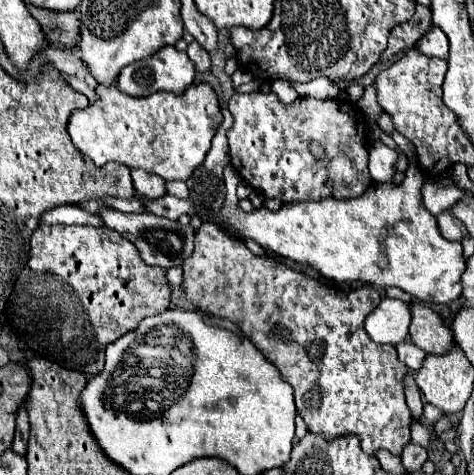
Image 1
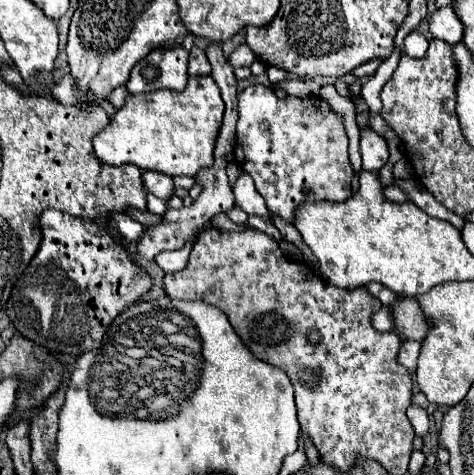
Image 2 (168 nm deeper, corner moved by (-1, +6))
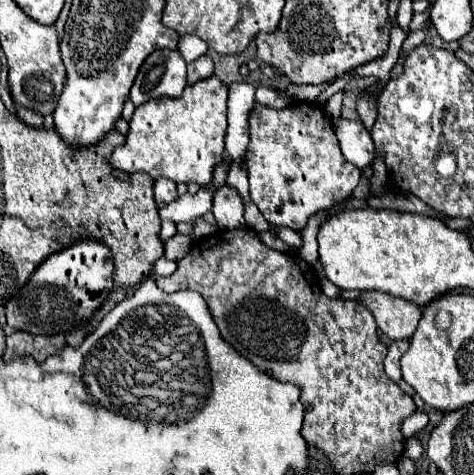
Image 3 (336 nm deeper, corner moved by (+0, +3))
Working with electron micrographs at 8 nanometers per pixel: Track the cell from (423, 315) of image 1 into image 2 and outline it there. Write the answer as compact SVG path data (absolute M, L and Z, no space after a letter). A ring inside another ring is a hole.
M402 298L390 304L390 312L394 316L394 328L402 338L422 340L428 332L428 322L420 312L420 306L412 298Z

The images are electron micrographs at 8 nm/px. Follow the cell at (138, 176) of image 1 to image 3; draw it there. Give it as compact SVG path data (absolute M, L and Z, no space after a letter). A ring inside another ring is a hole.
M157 179L153 183L153 191L155 191L155 201L163 203L163 205L175 201L175 197L177 197L177 187L175 187L175 183L171 183L171 179Z

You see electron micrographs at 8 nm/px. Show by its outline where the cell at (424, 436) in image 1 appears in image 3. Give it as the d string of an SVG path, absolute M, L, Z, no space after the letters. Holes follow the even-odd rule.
M411 437L411 439L407 439L407 441L405 441L405 453L403 453L403 455L407 455L409 459L419 459L419 457L421 457L421 453L423 453L423 449L421 449L419 439Z

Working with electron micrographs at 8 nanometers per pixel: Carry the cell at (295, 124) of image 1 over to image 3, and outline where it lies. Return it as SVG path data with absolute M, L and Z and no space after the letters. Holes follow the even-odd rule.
M297 101L285 109L271 109L255 103L249 113L249 135L251 141L243 163L249 175L249 193L251 201L259 207L259 211L271 225L285 225L293 231L301 231L313 213L341 203L347 195L351 195L361 179L361 171L343 159L339 141L335 139L333 121L319 103Z

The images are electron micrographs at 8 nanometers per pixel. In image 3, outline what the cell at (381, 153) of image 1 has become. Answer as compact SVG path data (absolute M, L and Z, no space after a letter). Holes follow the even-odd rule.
M337 119L333 125L343 157L359 169L371 167L371 163L375 161L375 145L363 123L351 119Z

